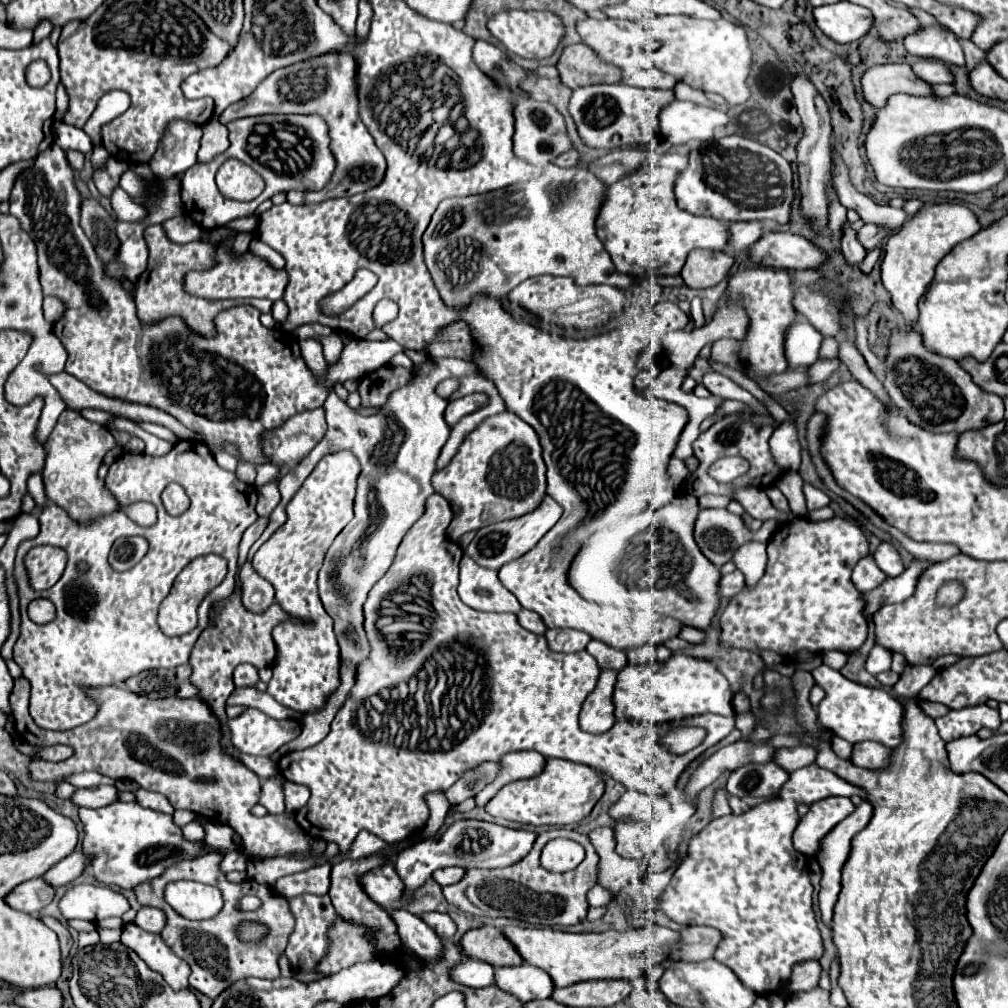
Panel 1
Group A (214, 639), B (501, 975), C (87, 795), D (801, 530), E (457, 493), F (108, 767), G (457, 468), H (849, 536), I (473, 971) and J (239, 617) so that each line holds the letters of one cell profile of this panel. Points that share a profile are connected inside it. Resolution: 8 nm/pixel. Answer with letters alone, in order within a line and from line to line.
A J
B
C
D H
E G
F
I

